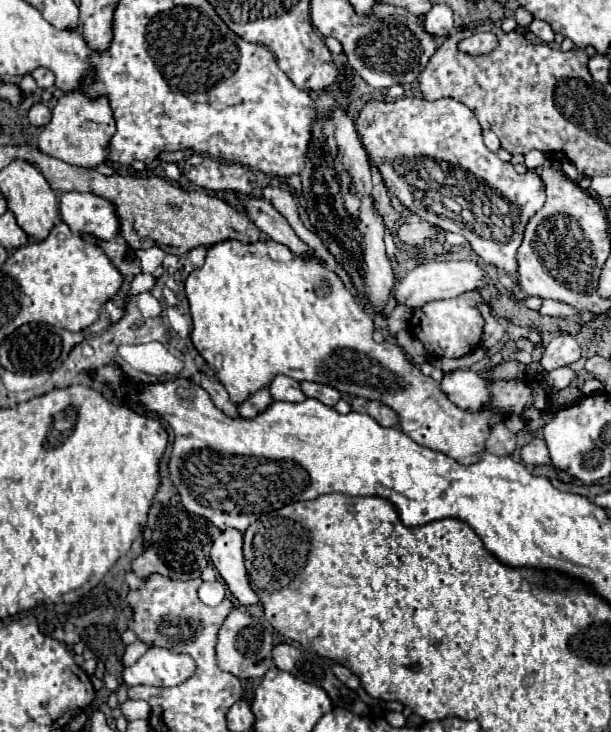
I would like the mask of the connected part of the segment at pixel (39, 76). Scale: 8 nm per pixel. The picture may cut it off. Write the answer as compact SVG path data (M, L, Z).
M37 68L37 70L35 70L31 76L35 78L35 82L37 82L37 86L39 86L41 90L53 88L55 76L53 76L53 72L51 72L51 70L47 70L47 68Z

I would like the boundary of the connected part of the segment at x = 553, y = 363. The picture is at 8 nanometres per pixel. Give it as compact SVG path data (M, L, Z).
M551 341L551 344L545 348L541 366L551 372L561 366L569 366L581 358L581 348L576 341Z

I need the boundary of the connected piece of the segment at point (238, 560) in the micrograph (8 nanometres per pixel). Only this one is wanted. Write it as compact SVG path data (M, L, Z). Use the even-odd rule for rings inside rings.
M225 530L211 548L211 562L217 568L217 572L221 574L221 578L225 580L231 596L243 604L243 606L251 606L251 604L261 604L259 596L251 590L249 580L247 580L247 572L243 566L243 536L237 530Z

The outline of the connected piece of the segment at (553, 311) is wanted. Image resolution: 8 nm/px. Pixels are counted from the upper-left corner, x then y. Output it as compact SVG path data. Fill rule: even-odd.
M545 300L539 312L547 314L547 316L565 316L565 318L575 318L579 314L579 310L575 306L565 304L565 302L557 302L557 300Z

